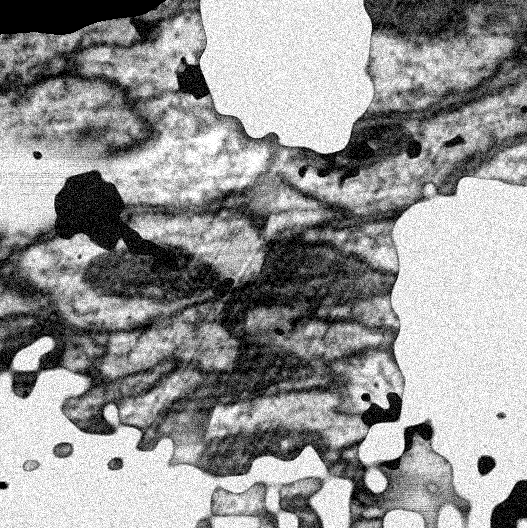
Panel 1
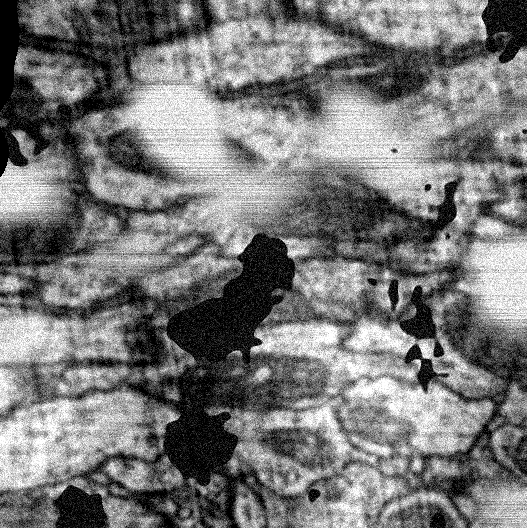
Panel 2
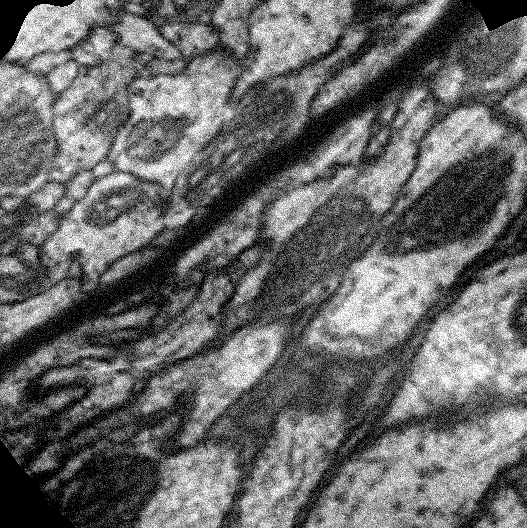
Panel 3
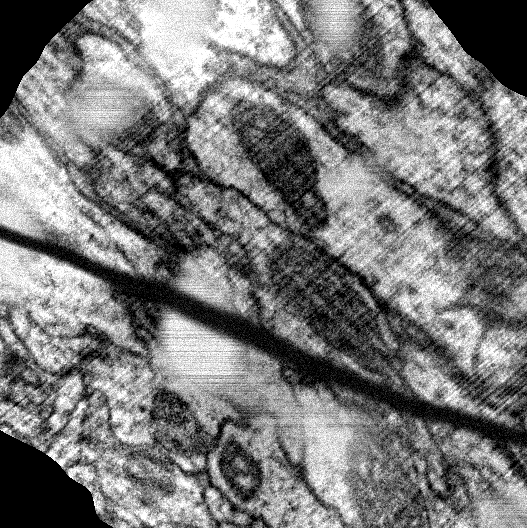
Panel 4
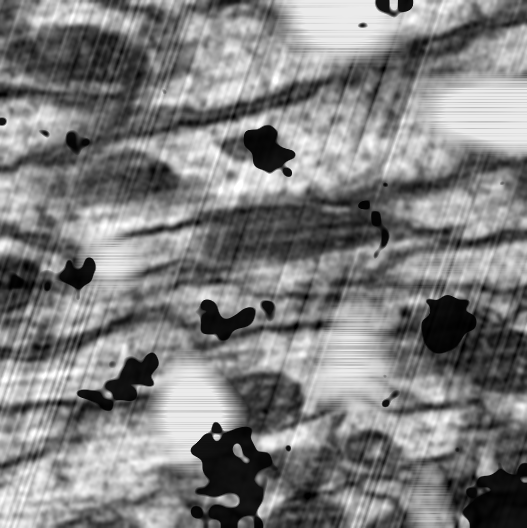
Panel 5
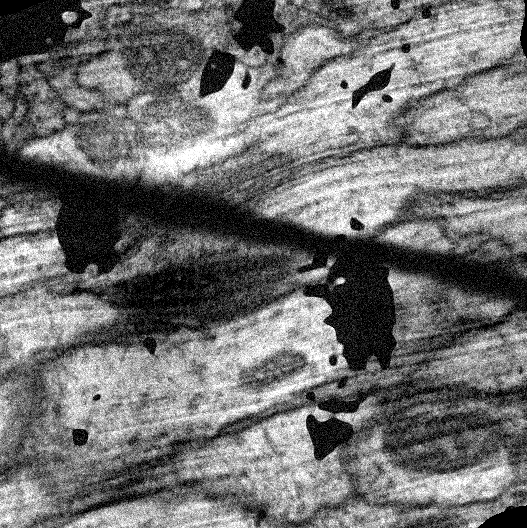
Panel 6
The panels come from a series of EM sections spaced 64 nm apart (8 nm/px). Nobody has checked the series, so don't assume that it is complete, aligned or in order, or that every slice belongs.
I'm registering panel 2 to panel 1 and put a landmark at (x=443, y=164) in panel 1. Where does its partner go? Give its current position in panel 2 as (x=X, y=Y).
(x=457, y=111)

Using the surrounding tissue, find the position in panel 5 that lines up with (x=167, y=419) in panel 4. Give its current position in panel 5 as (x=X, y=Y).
(x=278, y=474)

